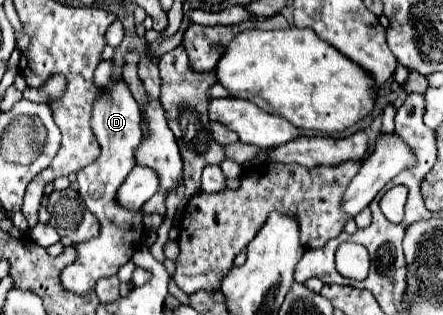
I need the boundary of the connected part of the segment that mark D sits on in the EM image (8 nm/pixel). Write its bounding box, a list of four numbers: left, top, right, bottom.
[61,82,145,296]

